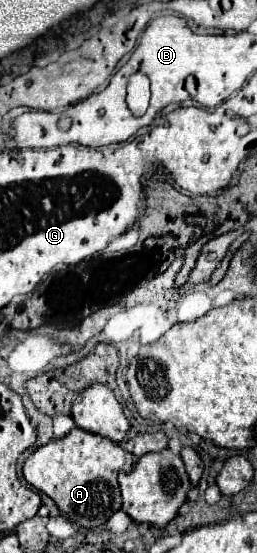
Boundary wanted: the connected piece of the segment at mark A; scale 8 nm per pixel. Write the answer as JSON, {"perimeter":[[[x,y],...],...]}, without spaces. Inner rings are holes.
{"perimeter":[[[73,427],[65,437],[53,439],[31,453],[23,465],[23,477],[31,487],[49,495],[61,513],[77,527],[99,529],[115,511],[121,509],[117,475],[119,471],[129,473],[133,461],[133,455],[123,451],[121,445]]]}

